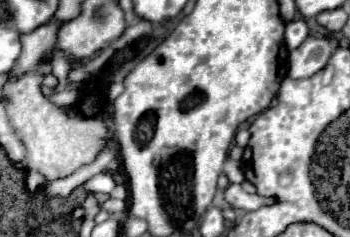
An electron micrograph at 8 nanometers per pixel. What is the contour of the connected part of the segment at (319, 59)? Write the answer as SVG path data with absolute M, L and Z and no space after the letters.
M307 36L305 42L289 52L289 76L309 78L317 74L333 54L333 44L325 38Z

